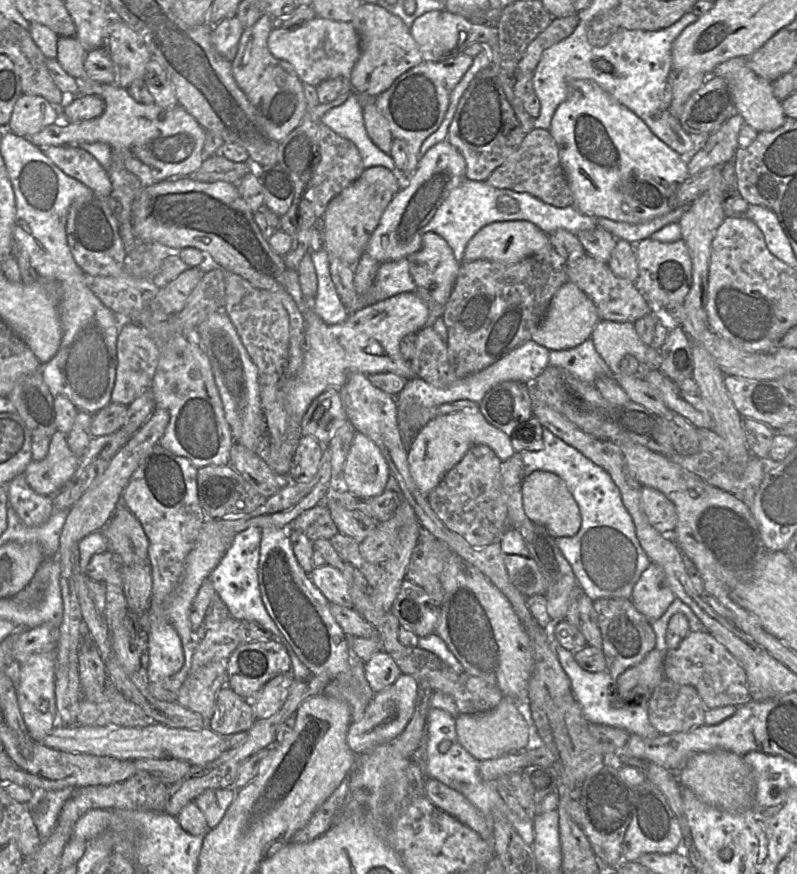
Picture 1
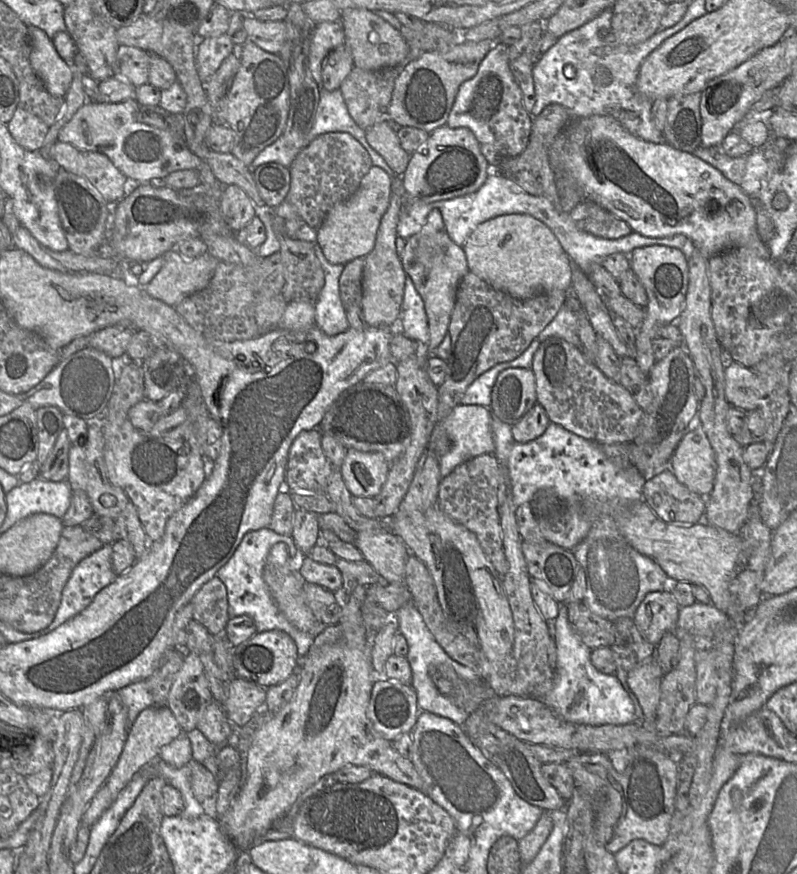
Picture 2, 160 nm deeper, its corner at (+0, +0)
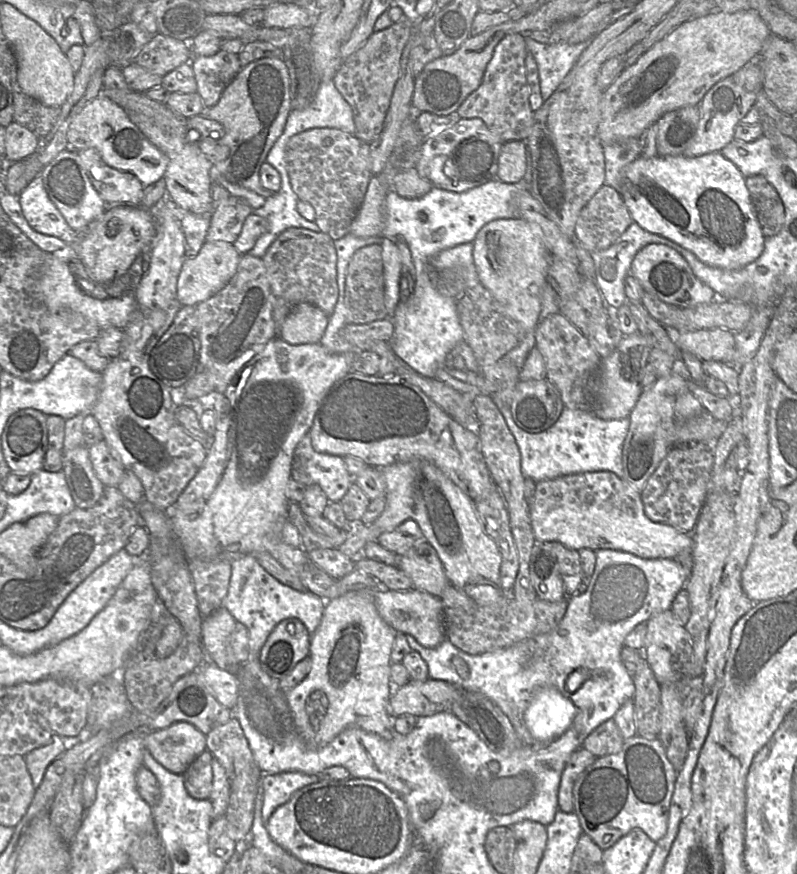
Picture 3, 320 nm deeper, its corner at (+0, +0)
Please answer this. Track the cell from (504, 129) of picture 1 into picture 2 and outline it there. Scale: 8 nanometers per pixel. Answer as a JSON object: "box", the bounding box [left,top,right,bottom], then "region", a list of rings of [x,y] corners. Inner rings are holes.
{"box":[446,42,532,171],"region":[[[495,42],[476,75],[460,86],[446,123],[450,128],[465,127],[474,133],[491,171],[504,160],[522,154],[532,134],[532,115],[524,108],[522,91],[510,70],[508,48]]]}

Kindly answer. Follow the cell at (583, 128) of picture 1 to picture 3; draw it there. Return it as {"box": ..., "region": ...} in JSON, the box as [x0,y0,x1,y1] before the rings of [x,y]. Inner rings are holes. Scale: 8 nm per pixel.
{"box":[620,152,764,270],"region":[[[720,152],[699,157],[638,157],[624,170],[620,191],[633,222],[691,251],[703,263],[724,270],[738,270],[756,261],[764,250],[764,235],[756,209],[739,169]]]}

